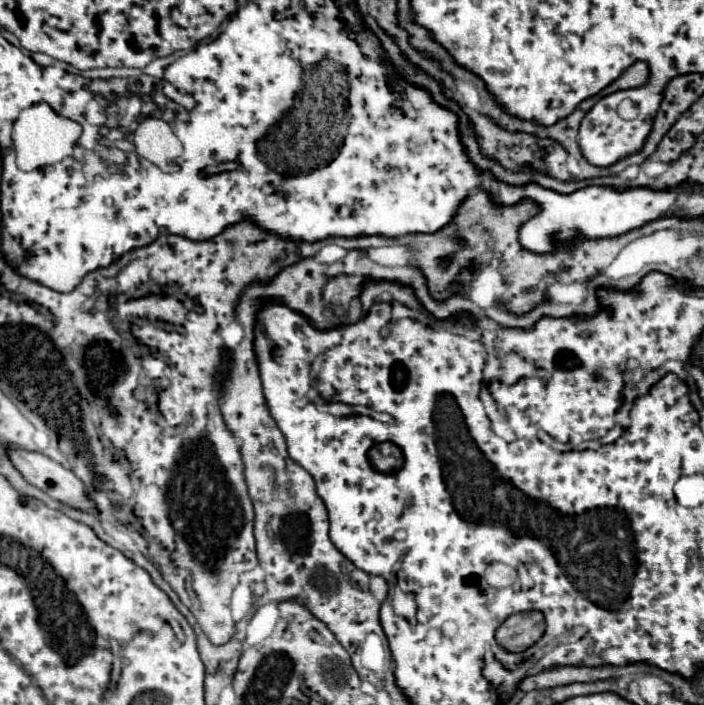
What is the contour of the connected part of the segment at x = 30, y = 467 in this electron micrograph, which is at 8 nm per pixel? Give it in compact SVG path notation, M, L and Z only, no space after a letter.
M8 445L6 453L10 457L10 463L22 473L22 477L30 485L42 489L50 497L70 507L94 511L92 501L88 501L88 497L84 495L82 481L76 475L72 475L72 471L64 469L62 465L58 465L56 461L42 453L26 451L16 445Z

